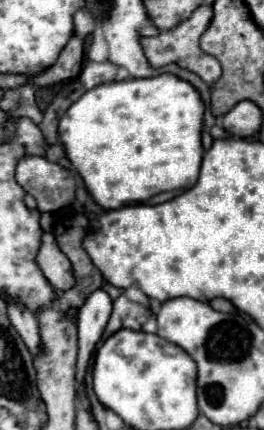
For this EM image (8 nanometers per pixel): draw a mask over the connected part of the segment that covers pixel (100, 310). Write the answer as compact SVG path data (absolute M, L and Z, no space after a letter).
M96 289L86 303L78 309L78 373L76 379L82 383L88 359L102 337L102 331L112 313L112 299L104 289Z

